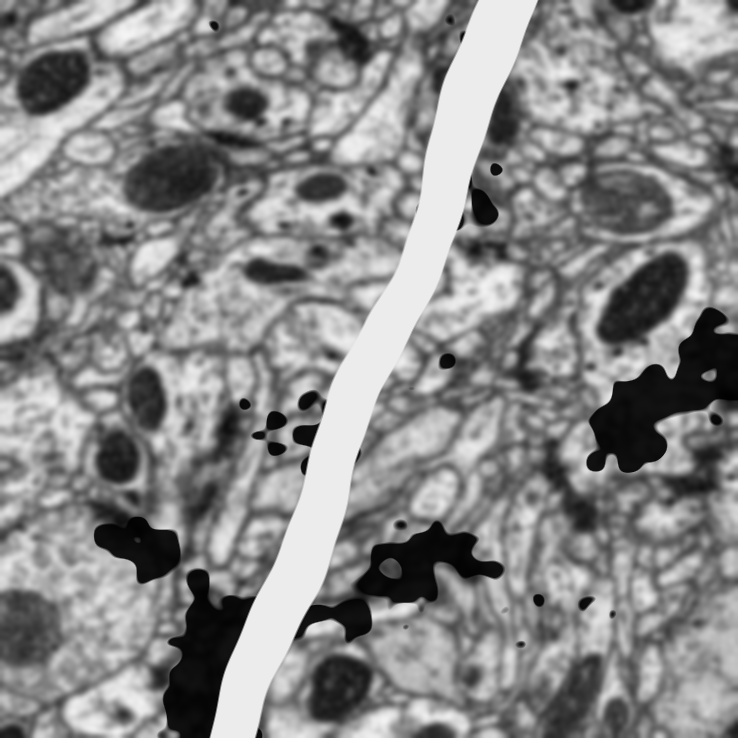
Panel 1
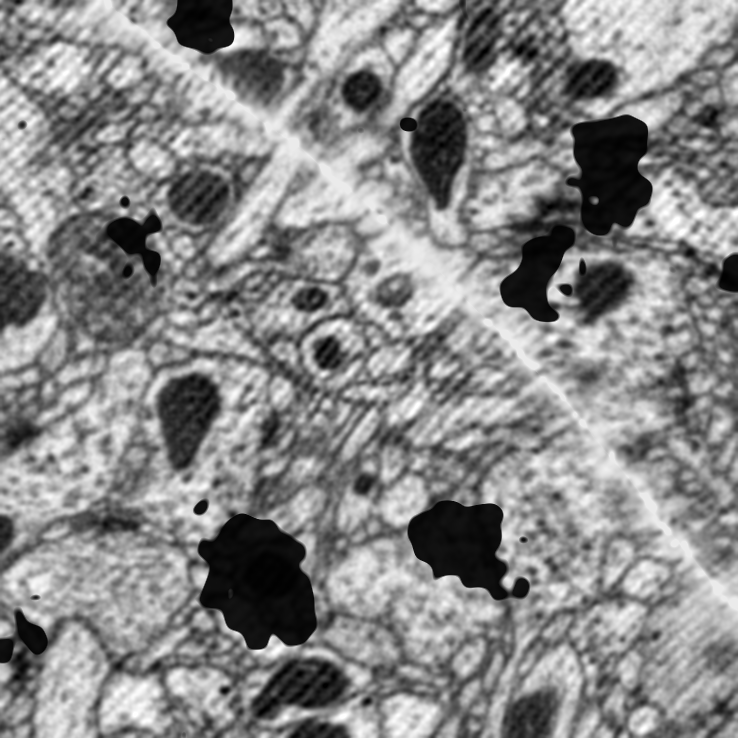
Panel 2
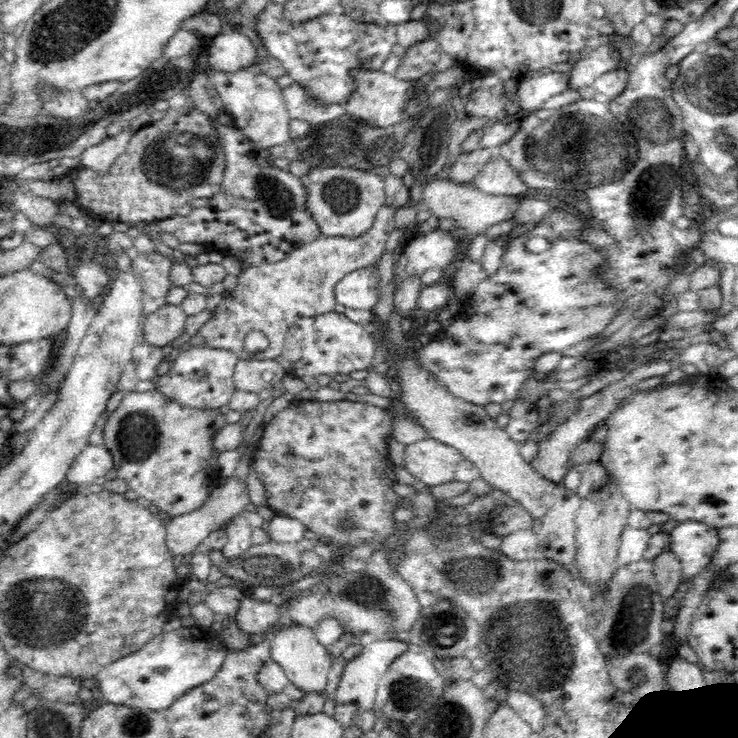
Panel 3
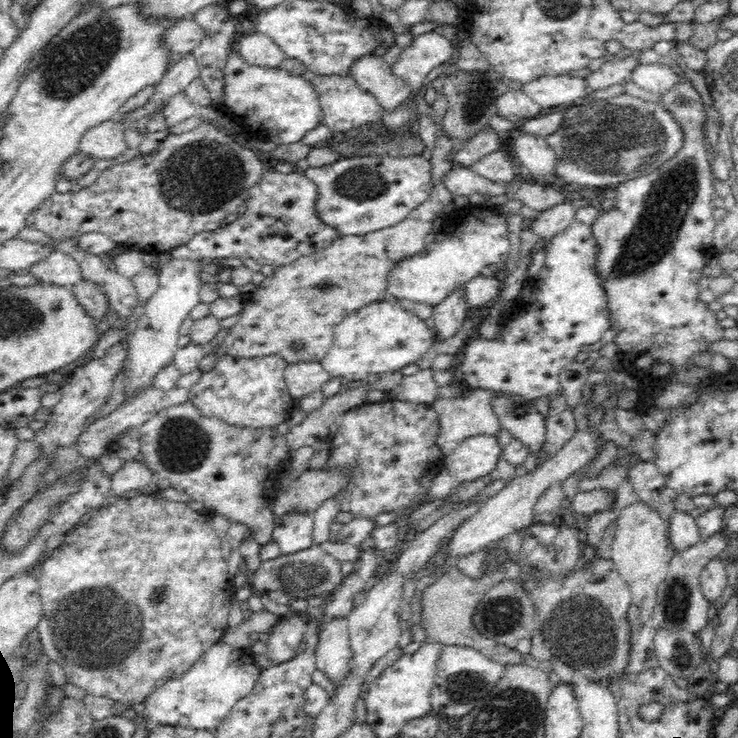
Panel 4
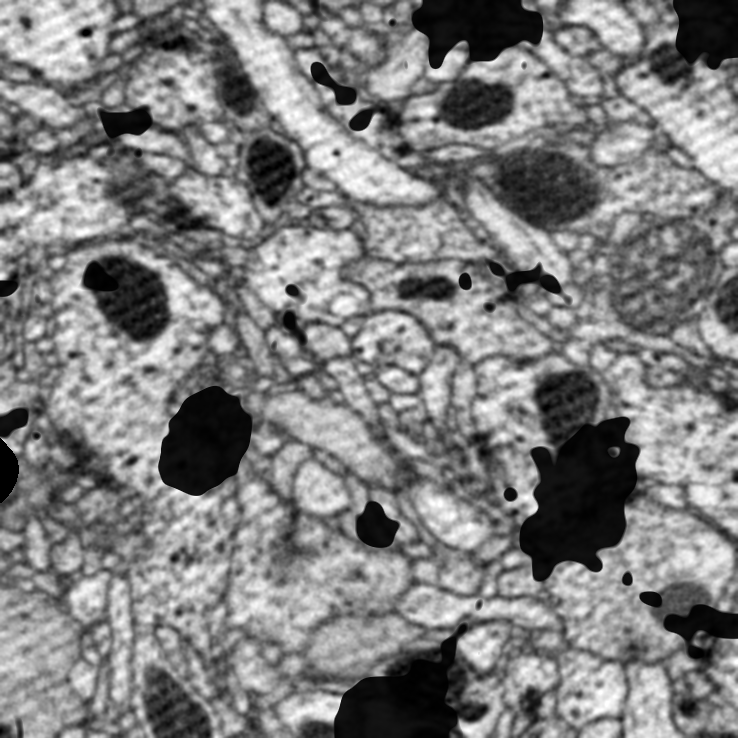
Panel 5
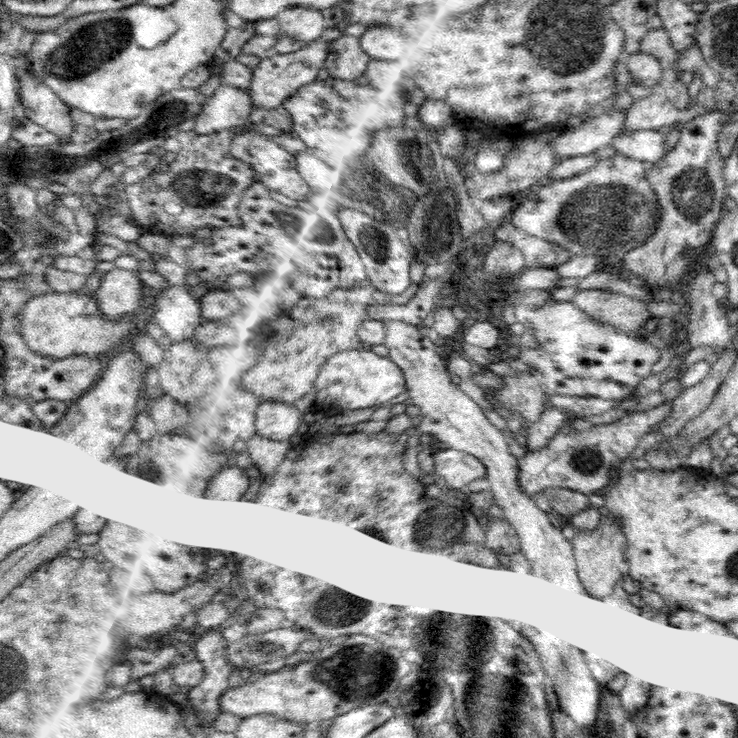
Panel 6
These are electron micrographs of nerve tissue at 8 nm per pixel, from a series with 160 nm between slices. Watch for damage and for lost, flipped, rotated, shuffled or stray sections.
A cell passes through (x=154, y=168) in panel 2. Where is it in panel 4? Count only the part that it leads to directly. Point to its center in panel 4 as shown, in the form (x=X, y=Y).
(x=105, y=142)

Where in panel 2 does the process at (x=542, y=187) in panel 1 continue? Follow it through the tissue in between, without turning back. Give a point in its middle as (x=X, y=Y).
(x=514, y=117)

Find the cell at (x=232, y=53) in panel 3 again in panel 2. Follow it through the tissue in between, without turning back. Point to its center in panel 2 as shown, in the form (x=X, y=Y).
(x=282, y=34)

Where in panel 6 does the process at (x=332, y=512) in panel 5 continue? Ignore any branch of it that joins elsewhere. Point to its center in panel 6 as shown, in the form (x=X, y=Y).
(x=457, y=468)

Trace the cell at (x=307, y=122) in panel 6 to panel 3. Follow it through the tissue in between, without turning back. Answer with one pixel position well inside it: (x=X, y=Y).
(x=320, y=54)

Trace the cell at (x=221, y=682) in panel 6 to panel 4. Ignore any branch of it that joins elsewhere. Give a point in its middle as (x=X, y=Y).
(x=294, y=532)

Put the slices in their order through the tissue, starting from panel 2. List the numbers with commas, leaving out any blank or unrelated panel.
2, 5, 1, 4, 3, 6

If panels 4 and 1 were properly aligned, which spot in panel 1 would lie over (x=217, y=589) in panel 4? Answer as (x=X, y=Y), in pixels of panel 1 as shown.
(x=139, y=606)

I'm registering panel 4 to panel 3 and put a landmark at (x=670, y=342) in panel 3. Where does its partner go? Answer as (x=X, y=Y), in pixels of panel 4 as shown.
(x=691, y=327)

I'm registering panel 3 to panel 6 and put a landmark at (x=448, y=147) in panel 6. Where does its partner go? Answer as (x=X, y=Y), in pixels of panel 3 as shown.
(x=444, y=92)

